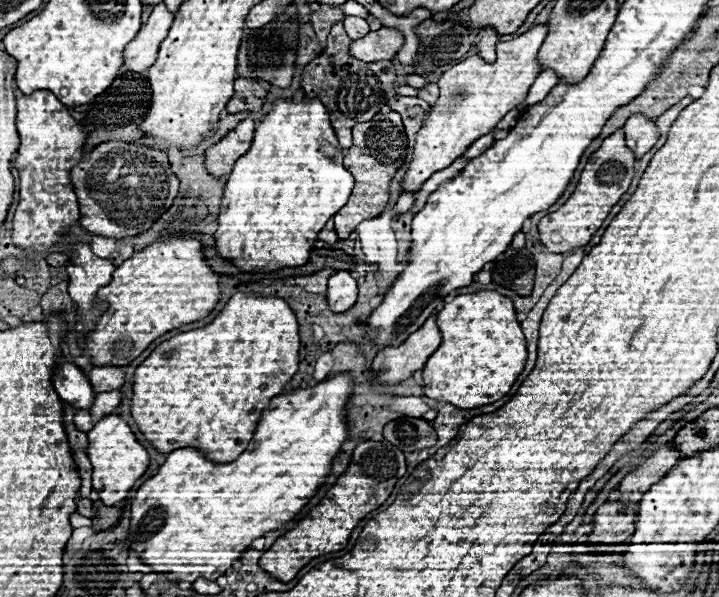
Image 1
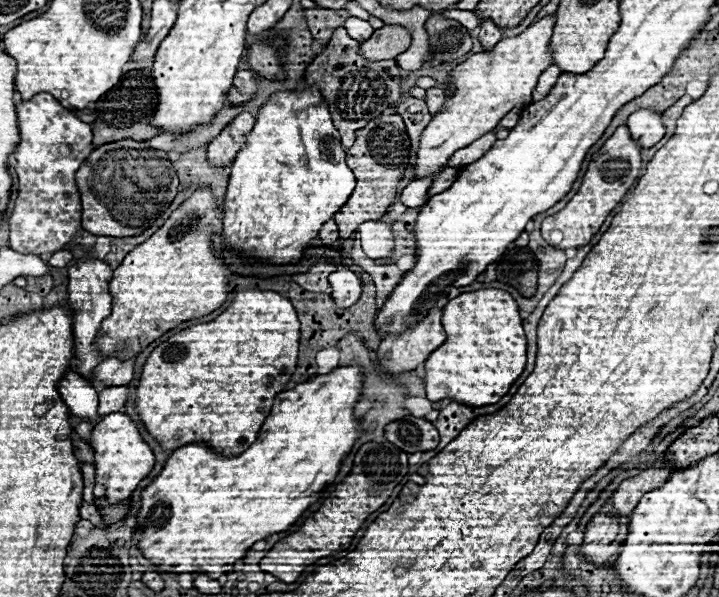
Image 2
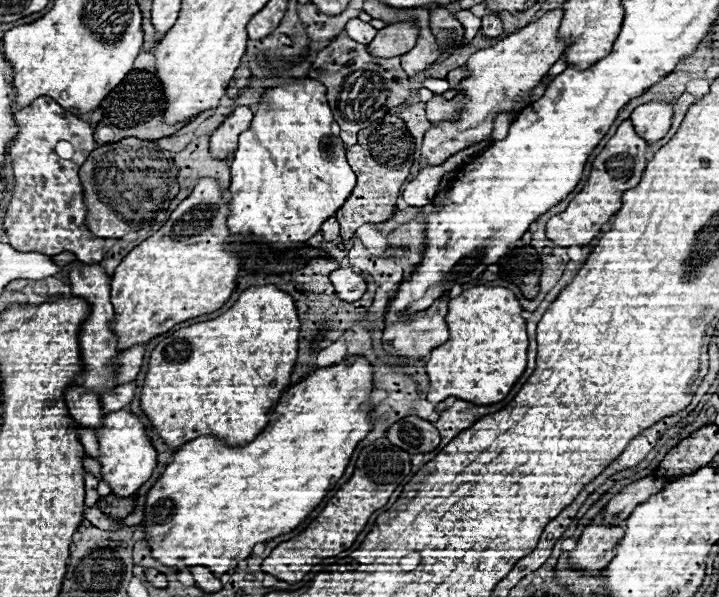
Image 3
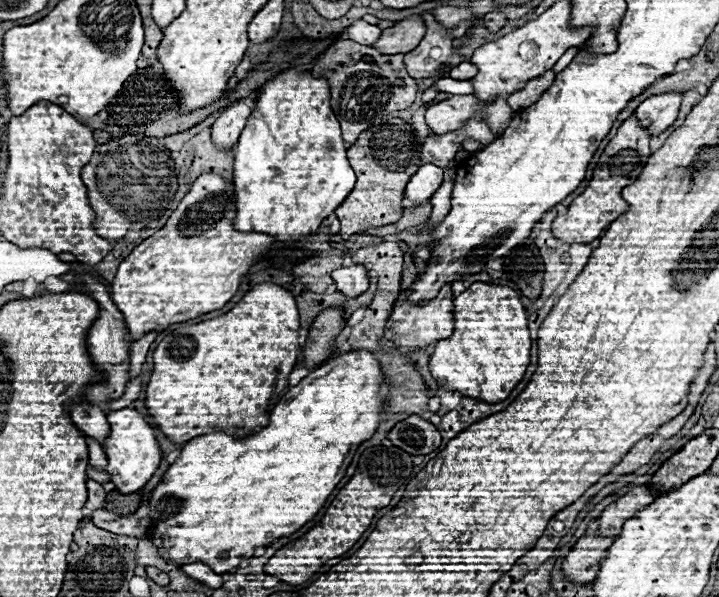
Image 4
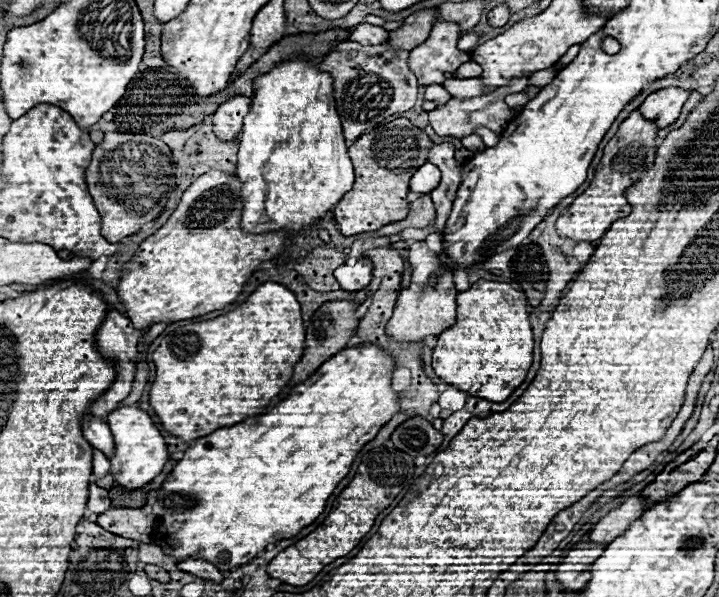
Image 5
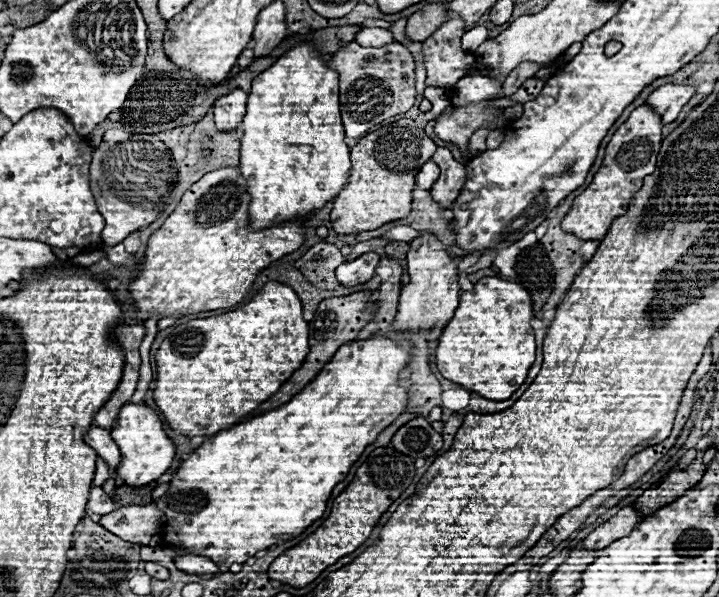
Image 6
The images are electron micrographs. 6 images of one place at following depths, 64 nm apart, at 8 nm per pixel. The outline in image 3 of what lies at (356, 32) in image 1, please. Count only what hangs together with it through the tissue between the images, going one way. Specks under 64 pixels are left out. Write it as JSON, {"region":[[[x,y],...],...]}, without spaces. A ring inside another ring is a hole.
{"region":[[[354,18],[346,24],[346,34],[354,40],[354,42],[360,42],[360,44],[370,44],[372,38],[376,36],[376,28],[372,28],[368,22],[362,22],[360,18]]]}

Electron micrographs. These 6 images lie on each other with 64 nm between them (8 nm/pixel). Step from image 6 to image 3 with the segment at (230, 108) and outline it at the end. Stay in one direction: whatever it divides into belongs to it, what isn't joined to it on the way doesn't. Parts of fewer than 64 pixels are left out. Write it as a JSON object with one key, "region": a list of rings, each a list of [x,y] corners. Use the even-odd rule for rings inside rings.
{"region":[[[238,106],[210,136],[210,152],[214,158],[228,158],[236,150],[236,140],[252,120],[248,106]]]}

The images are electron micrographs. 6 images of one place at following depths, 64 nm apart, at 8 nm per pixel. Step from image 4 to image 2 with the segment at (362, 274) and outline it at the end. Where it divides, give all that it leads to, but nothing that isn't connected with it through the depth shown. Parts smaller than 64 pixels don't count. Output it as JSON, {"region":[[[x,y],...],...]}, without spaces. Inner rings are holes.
{"region":[[[344,266],[338,268],[336,272],[332,272],[328,280],[330,280],[330,288],[332,288],[332,298],[342,308],[352,306],[360,298],[360,294],[362,294],[360,278],[352,270],[348,270]]]}

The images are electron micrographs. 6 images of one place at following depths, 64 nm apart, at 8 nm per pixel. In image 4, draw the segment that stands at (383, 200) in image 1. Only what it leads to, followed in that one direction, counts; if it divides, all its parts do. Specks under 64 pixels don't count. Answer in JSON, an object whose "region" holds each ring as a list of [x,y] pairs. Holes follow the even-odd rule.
{"region":[[[392,118],[384,124],[364,130],[356,144],[348,148],[348,160],[358,180],[354,190],[334,212],[342,222],[340,234],[352,236],[368,228],[398,222],[404,212],[404,188],[420,168],[420,142],[416,140],[412,126],[402,118]]]}

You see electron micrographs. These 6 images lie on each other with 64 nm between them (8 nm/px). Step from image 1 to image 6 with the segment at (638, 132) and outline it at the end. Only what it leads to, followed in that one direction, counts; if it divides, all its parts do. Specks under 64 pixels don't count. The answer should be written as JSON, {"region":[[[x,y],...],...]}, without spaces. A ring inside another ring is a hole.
{"region":[[[664,84],[660,88],[656,88],[650,96],[648,96],[648,104],[652,104],[652,108],[656,112],[660,112],[660,118],[664,120],[664,124],[676,120],[676,116],[680,114],[682,106],[696,94],[696,86],[682,86],[682,84]]]}

